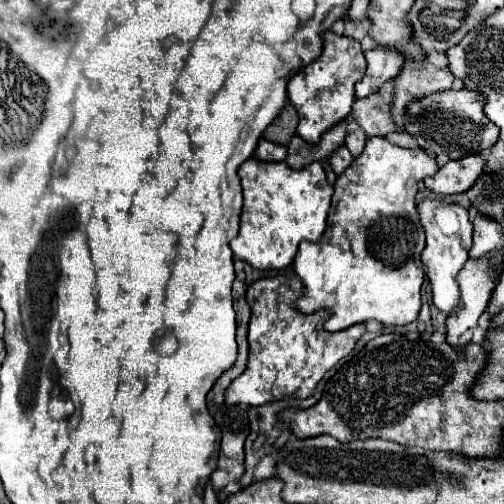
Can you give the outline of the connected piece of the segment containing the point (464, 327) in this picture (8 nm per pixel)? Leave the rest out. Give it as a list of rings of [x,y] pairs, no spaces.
[[[466,262],[458,276],[458,284],[462,302],[458,312],[450,314],[446,320],[446,342],[464,354],[466,346],[472,342],[472,330],[478,326],[478,318],[488,306],[494,282],[486,278],[486,270],[482,270],[478,262]]]

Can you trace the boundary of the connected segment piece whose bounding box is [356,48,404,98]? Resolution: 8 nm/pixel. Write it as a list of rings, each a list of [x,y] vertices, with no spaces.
[[[374,48],[366,52],[366,62],[368,62],[366,74],[356,84],[356,98],[366,98],[374,90],[378,90],[384,82],[392,80],[394,74],[398,74],[398,70],[402,68],[404,58],[398,56],[398,50]]]

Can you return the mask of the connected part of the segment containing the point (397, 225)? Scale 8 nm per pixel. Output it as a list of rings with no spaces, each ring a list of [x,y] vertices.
[[[368,138],[366,142],[366,148],[364,152],[354,158],[354,162],[348,166],[348,170],[338,176],[336,184],[334,184],[334,196],[332,196],[332,210],[330,210],[330,218],[328,218],[328,228],[324,232],[324,236],[310,244],[310,242],[302,242],[300,248],[298,248],[298,254],[294,258],[294,272],[296,276],[300,278],[302,286],[304,286],[304,294],[296,300],[296,308],[302,312],[302,314],[312,314],[316,310],[330,310],[330,318],[326,320],[326,330],[328,332],[340,332],[340,330],[346,330],[354,324],[362,324],[366,320],[376,320],[376,322],[382,322],[384,326],[398,326],[398,324],[410,324],[418,318],[420,314],[420,286],[424,282],[424,266],[420,262],[420,252],[424,248],[424,228],[420,224],[420,218],[418,218],[418,210],[416,210],[416,194],[418,194],[418,182],[422,182],[426,176],[434,175],[434,172],[438,170],[438,164],[434,158],[430,158],[424,150],[416,148],[416,150],[406,150],[406,148],[400,148],[400,146],[392,146],[386,142],[386,138]]]

